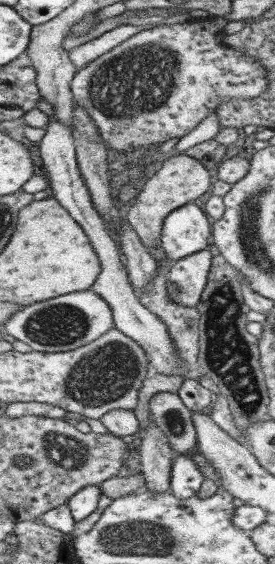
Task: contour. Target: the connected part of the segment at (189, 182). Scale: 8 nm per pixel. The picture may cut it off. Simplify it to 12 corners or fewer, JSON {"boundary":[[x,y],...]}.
{"boundary":[[172,153],[127,215],[140,242],[160,249],[168,214],[206,198],[213,172]]}

